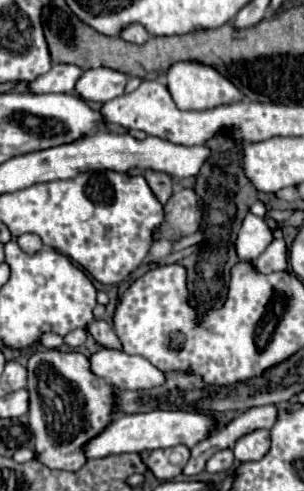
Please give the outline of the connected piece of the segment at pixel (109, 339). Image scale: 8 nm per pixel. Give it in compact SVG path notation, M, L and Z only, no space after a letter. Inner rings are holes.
M93 320L87 326L87 332L105 348L121 348L121 342L119 342L117 334L113 332L113 328L105 320Z

